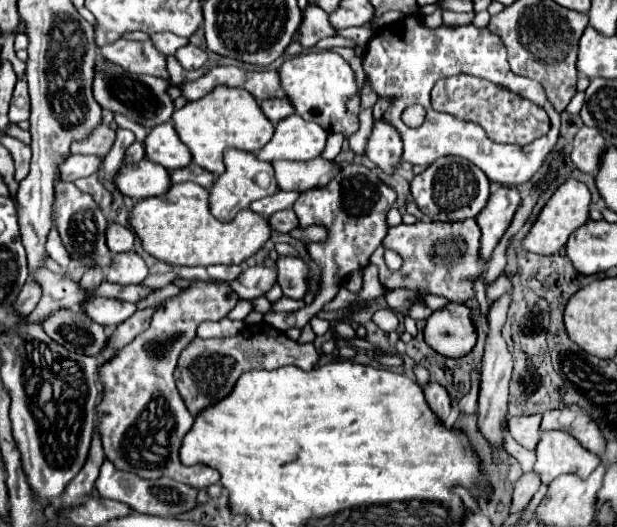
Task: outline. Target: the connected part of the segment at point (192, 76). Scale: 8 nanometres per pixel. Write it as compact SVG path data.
M167 55L167 73L169 73L171 85L183 85L183 83L199 79L205 73L205 67L201 67L199 71L185 71L181 63L177 63L175 55Z

